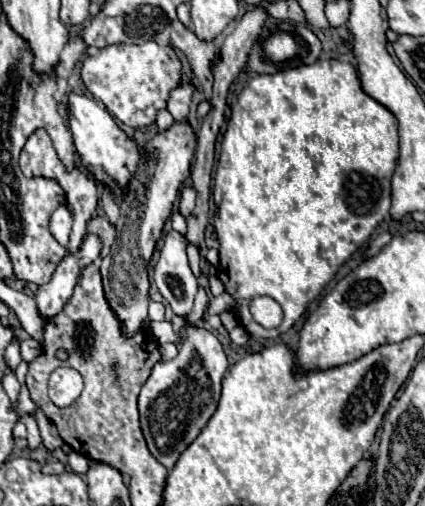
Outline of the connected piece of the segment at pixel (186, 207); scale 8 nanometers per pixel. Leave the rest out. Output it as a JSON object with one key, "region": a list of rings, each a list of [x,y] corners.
{"region":[[[183,188],[181,190],[181,204],[179,204],[179,212],[183,214],[183,218],[189,218],[191,212],[195,208],[195,190],[193,188]]]}

